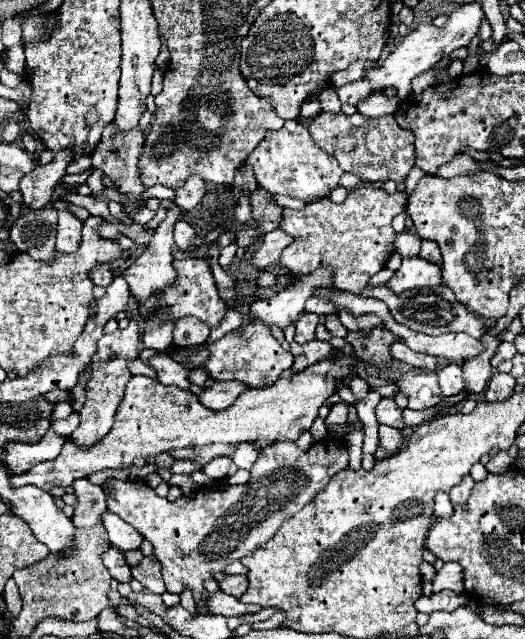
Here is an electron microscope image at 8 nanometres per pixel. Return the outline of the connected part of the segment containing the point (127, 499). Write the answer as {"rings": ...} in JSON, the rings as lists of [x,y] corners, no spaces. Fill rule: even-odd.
{"rings":[[[329,440],[327,444],[315,442],[307,452],[299,450],[293,442],[275,442],[251,466],[251,480],[247,484],[199,488],[191,498],[183,496],[169,502],[157,496],[143,480],[115,480],[109,490],[107,510],[123,518],[153,544],[167,592],[181,594],[189,588],[195,604],[205,606],[203,582],[263,546],[289,516],[309,504],[331,476],[345,470],[347,464],[349,454],[339,440]]]}

